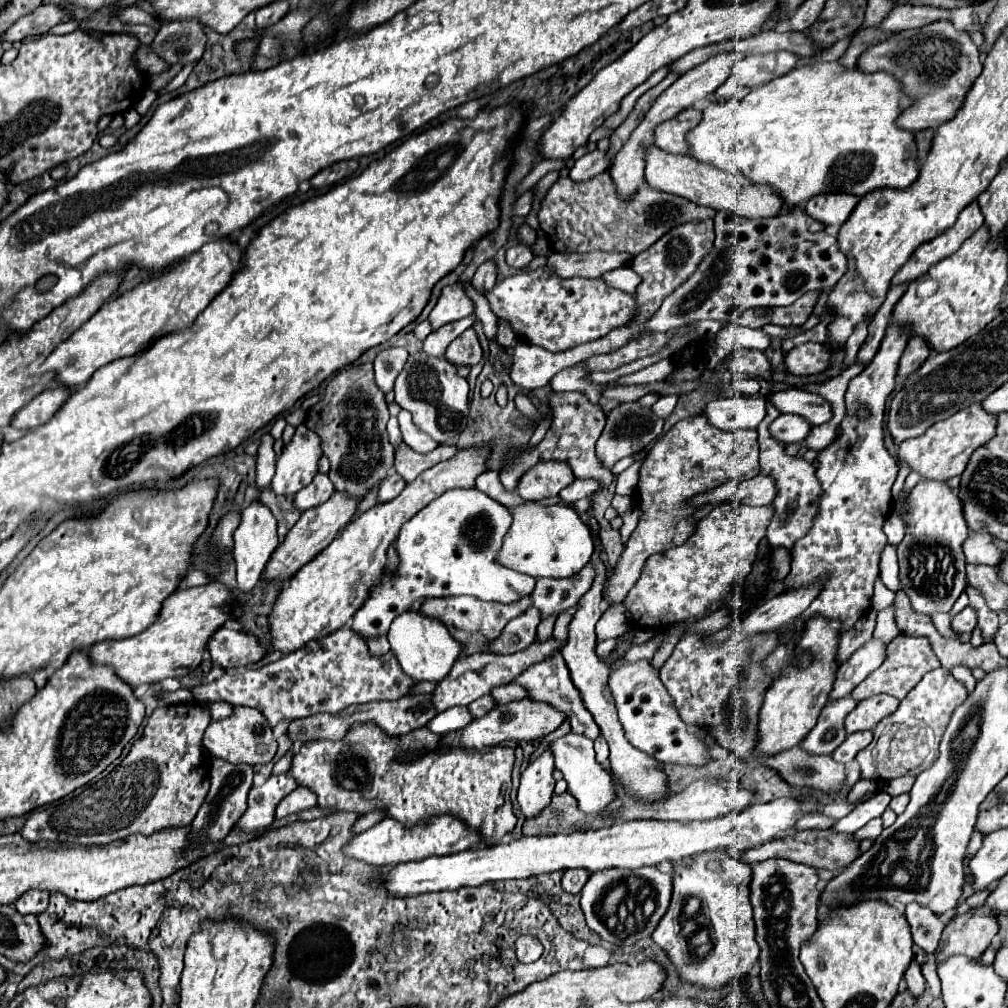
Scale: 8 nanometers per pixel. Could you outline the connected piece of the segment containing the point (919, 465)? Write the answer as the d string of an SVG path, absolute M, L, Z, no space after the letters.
M972 403L970 407L964 407L958 411L958 415L952 415L944 421L934 423L926 435L906 439L906 443L900 443L898 457L904 459L914 471L922 475L922 479L936 479L936 481L948 481L950 477L962 475L962 471L968 465L970 455L986 445L996 435L996 415L988 413L982 403Z

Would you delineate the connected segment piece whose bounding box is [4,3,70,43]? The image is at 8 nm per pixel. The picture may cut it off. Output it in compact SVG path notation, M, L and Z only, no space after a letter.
M54 3L40 5L34 13L18 19L18 23L14 23L14 27L10 27L10 31L6 31L4 41L16 43L16 41L22 41L26 37L46 35L54 25L66 21L68 17L70 17L70 9L64 9L64 7L54 5Z

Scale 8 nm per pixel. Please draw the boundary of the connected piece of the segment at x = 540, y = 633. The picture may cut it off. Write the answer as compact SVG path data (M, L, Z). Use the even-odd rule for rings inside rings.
M552 614L548 618L542 620L537 627L537 640L547 641L552 637L554 624L557 620L558 615Z

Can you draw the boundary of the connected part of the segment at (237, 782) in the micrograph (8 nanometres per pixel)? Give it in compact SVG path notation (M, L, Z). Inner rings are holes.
M212 759L210 793L192 823L194 831L202 831L202 835L206 835L206 839L222 839L222 835L226 835L226 831L230 831L230 827L234 827L236 821L246 811L246 797L252 787L252 777L254 777L254 767L248 763L234 765L224 759Z

